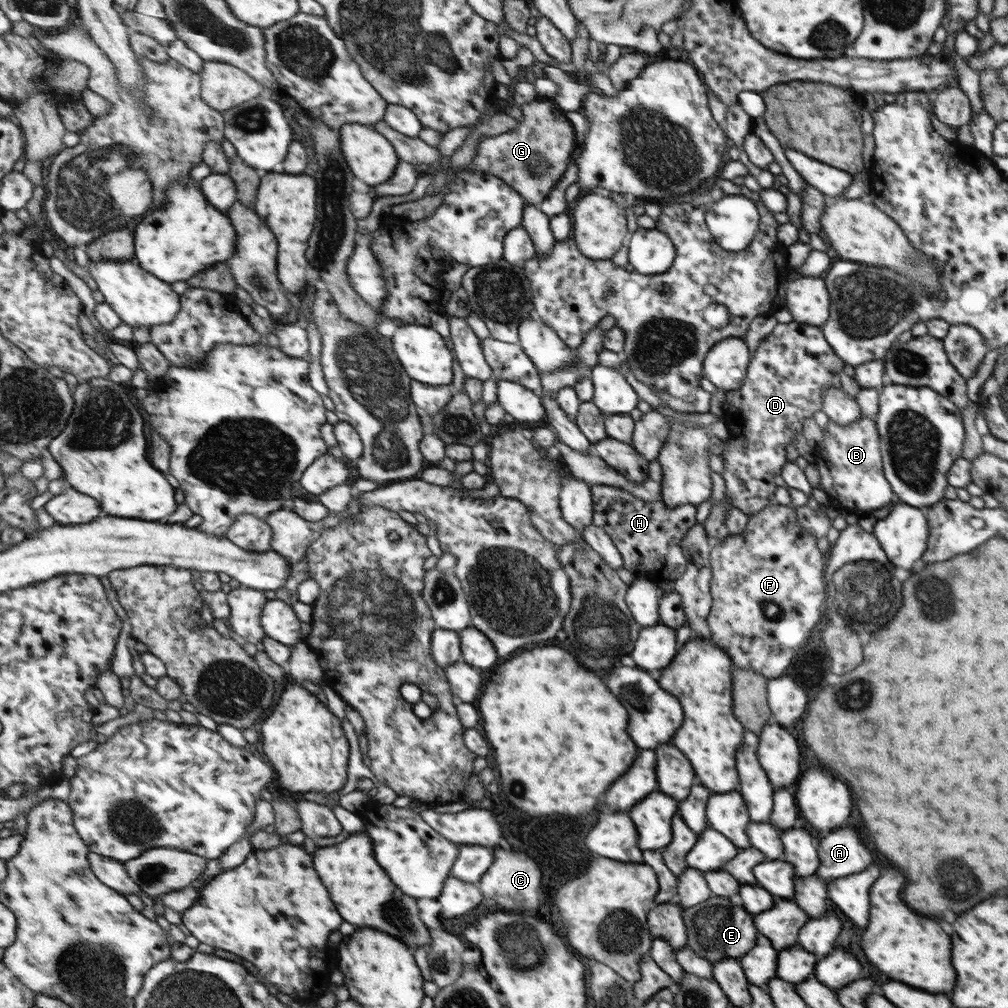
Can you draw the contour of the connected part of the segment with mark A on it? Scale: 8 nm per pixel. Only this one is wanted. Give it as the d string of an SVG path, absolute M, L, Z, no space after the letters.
M849 828L829 832L816 846L819 868L815 874L827 882L861 872L871 860L869 850Z

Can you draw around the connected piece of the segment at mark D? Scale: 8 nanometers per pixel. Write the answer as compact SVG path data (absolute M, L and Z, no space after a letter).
M791 321L788 323L776 323L770 333L759 341L759 344L754 351L753 356L749 359L747 370L745 371L745 378L743 386L737 390L725 393L725 410L723 410L722 420L727 424L727 430L729 430L729 436L725 442L725 450L721 454L721 460L723 465L723 472L721 472L721 478L725 481L725 498L726 504L737 508L743 514L753 515L758 514L762 508L765 508L767 504L767 498L773 496L773 490L775 490L775 484L773 484L773 476L779 474L779 470L782 470L783 464L785 464L785 446L795 445L795 435L801 430L801 424L807 418L812 418L813 413L821 410L822 398L824 398L824 391L826 388L836 388L841 392L846 392L853 399L856 392L859 392L862 388L858 385L855 379L855 369L849 368L834 352L830 344L825 340L823 330L820 327L808 325L805 323Z

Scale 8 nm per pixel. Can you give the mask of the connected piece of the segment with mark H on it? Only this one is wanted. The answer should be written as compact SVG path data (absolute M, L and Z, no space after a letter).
M591 485L592 523L603 529L612 540L613 546L622 558L622 568L628 570L634 579L651 581L675 576L685 566L680 542L686 530L695 521L695 507L683 504L667 508L662 500L646 503L636 499L626 490L601 485Z

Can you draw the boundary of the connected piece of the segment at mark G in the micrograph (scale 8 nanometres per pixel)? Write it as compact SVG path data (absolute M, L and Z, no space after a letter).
M541 97L531 104L525 104L521 110L524 118L522 123L503 135L482 138L478 144L477 156L472 164L463 170L481 171L501 177L501 180L508 181L517 192L520 192L526 202L540 206L552 194L565 172L568 158L576 144L574 130L567 118L563 116L561 108L550 97Z

